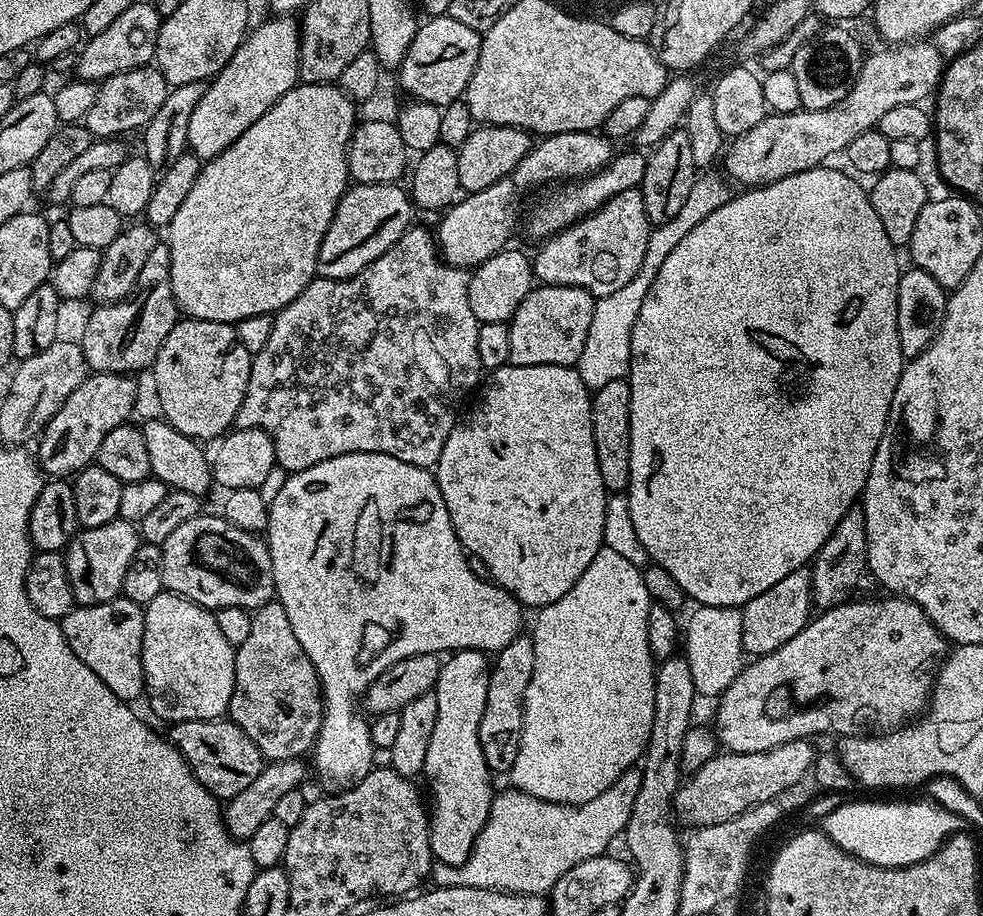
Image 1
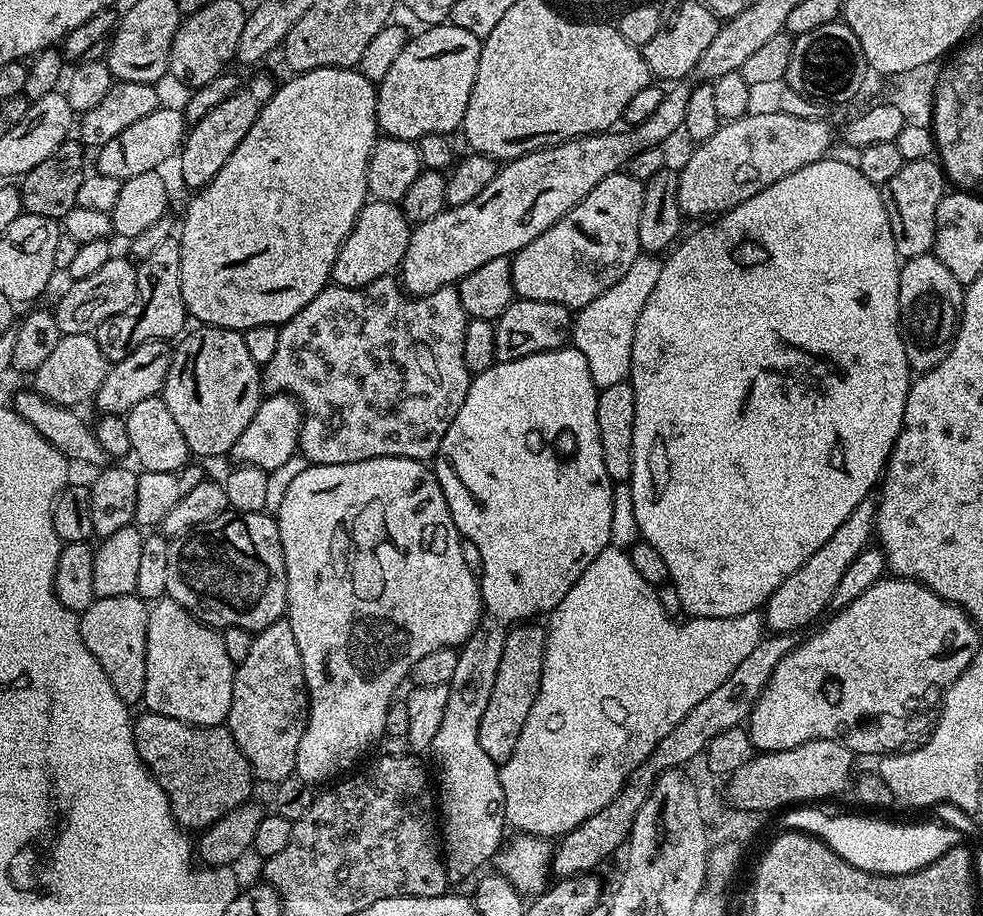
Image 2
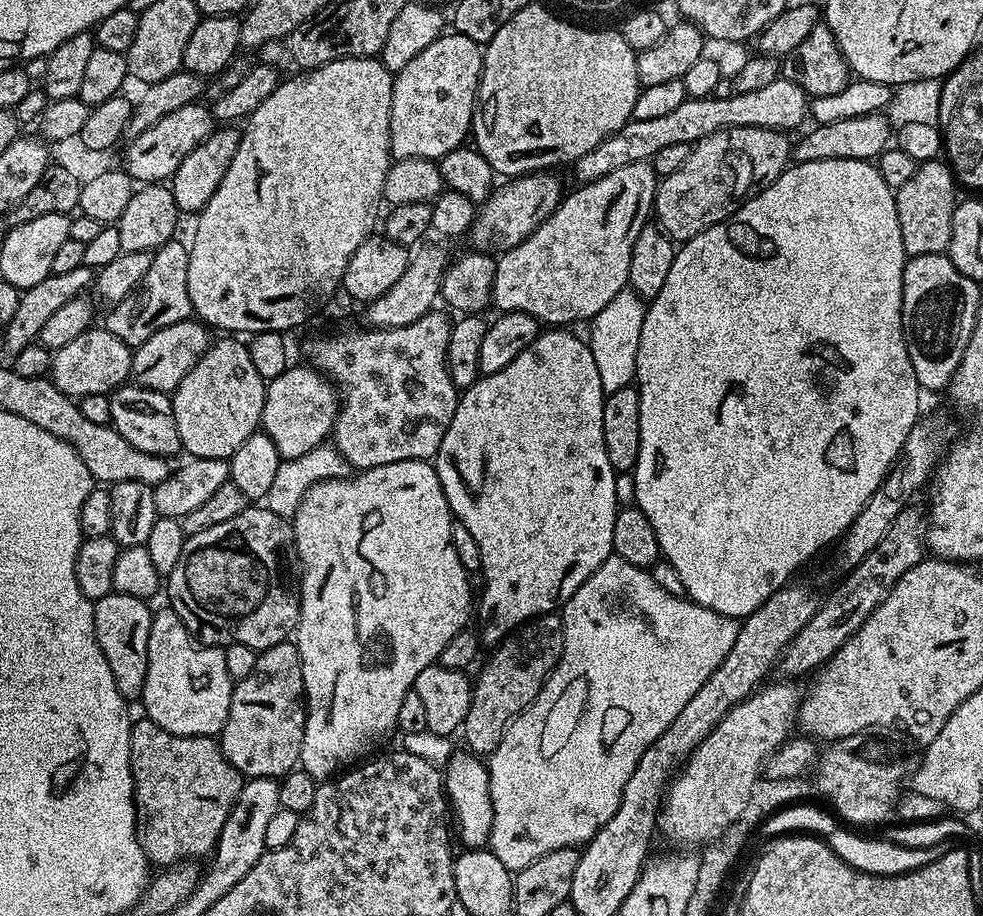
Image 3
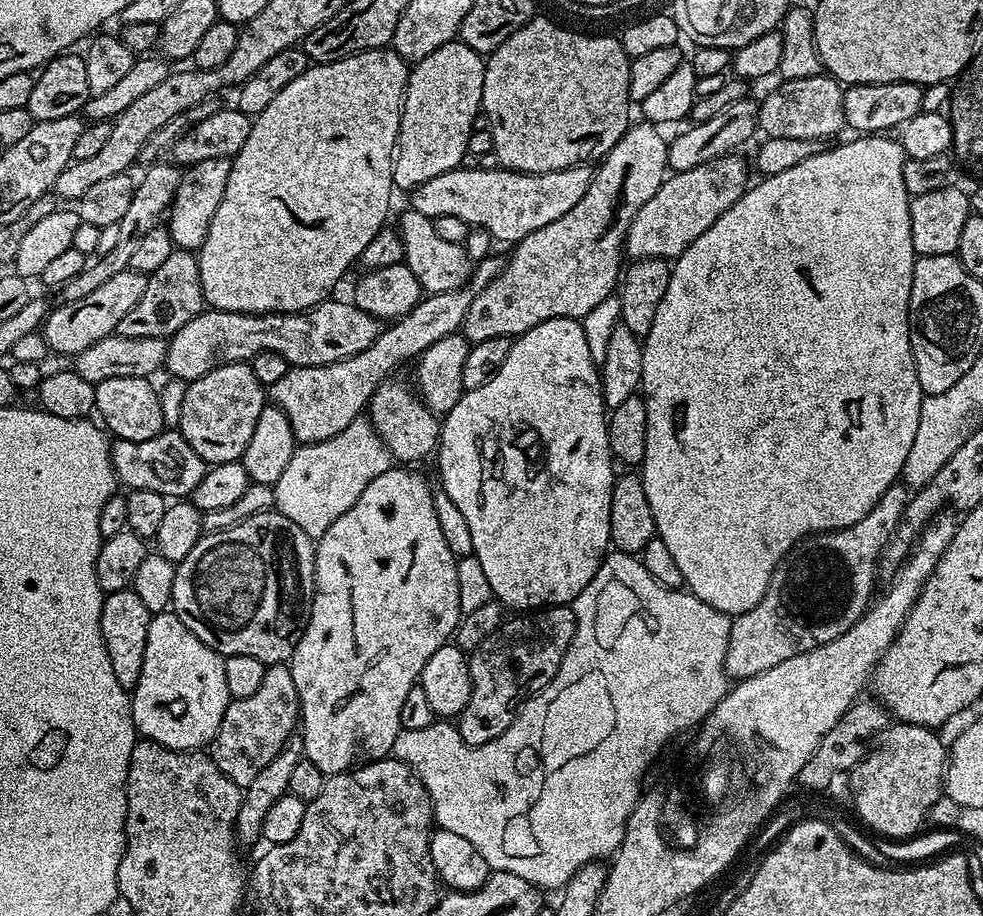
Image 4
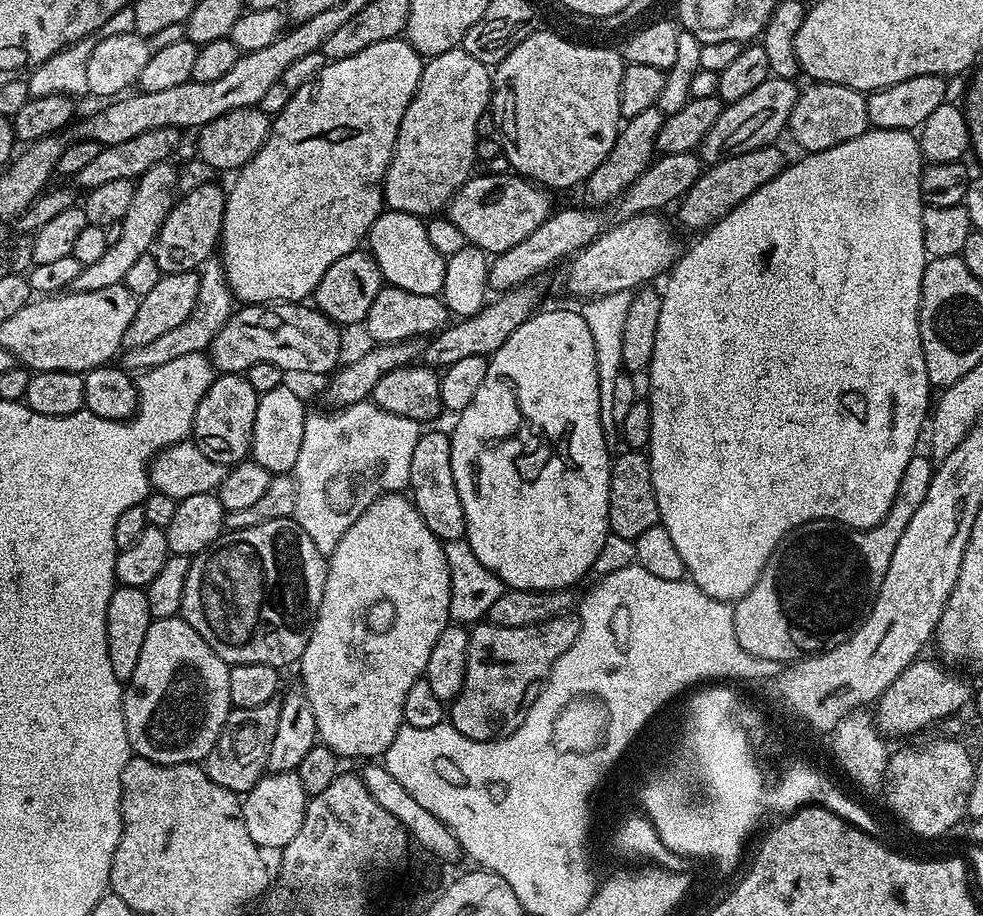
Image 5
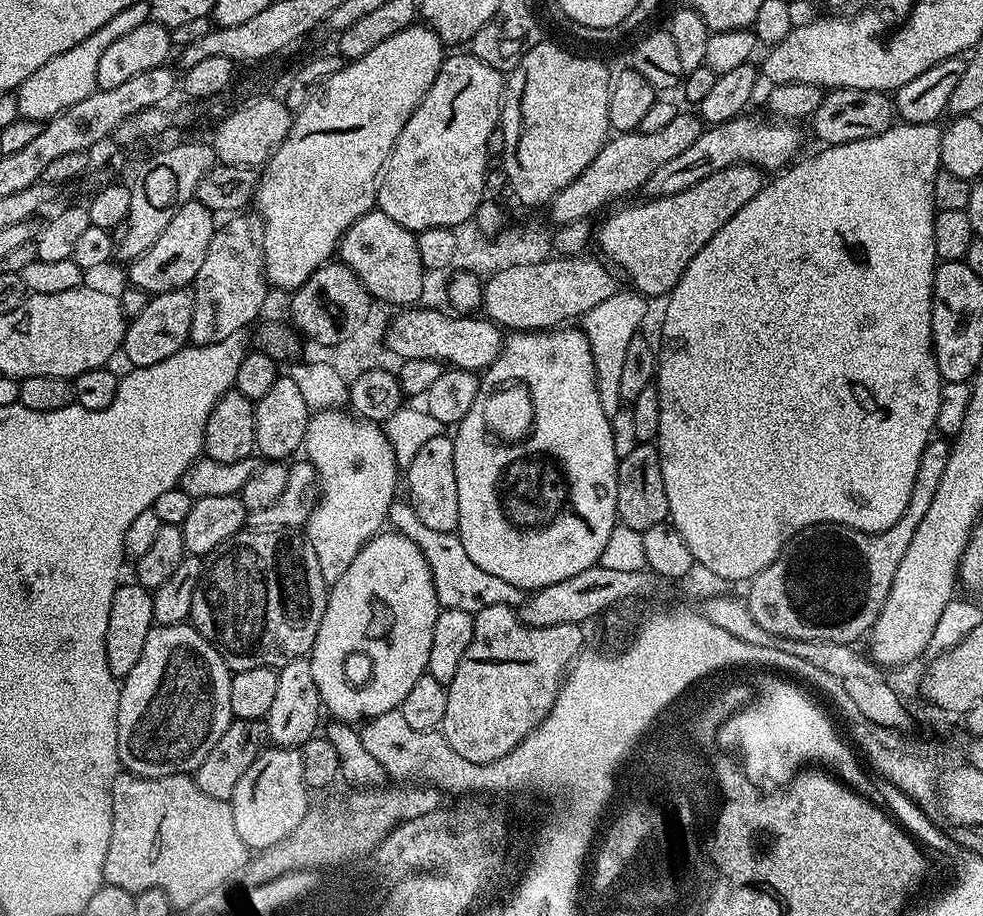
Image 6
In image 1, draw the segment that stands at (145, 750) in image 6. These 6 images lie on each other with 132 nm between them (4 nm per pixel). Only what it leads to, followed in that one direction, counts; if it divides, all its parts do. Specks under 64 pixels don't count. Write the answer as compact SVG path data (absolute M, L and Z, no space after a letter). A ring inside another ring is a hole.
M167 590L160 592L148 604L143 605L144 633L142 634L142 670L144 671L144 696L152 712L160 720L219 720L228 712L230 698L234 694L234 662L236 650L226 642L222 630L218 630L215 611L203 608Z

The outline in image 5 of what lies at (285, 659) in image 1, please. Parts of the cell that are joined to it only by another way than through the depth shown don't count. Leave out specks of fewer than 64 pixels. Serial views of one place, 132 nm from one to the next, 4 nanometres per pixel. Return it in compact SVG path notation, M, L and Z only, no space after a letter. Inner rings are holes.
M276 700L262 706L233 708L216 739L216 745L210 750L206 761L208 776L218 786L237 794L246 794L265 775L270 758L270 745L274 742L274 733L278 730L280 705Z

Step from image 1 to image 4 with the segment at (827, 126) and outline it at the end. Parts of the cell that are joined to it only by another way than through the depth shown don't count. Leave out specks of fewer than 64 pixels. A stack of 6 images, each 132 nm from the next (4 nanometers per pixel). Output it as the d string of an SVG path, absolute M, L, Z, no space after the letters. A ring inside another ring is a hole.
M733 154L702 162L702 166L694 166L694 170L672 172L664 179L654 198L650 198L650 202L634 214L623 251L627 255L629 252L632 260L662 258L675 261L686 246L698 238L698 234L706 234L719 216L726 214L726 210L730 210L730 206L734 206L734 202L738 202L738 198L748 191L748 168L750 172L749 161L747 164L740 154Z

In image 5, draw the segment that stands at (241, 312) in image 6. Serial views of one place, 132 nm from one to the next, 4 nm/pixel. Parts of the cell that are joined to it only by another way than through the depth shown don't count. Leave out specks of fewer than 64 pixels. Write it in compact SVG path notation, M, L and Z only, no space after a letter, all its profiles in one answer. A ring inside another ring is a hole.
M213 258L206 261L199 269L200 289L198 298L194 302L194 310L190 310L186 322L174 326L167 333L159 338L154 338L146 346L138 346L123 353L123 367L132 372L141 372L146 369L153 369L155 366L162 366L171 359L180 358L185 354L207 351L217 336L222 326L232 317L234 311L234 297L228 279L224 276L224 265L219 259Z

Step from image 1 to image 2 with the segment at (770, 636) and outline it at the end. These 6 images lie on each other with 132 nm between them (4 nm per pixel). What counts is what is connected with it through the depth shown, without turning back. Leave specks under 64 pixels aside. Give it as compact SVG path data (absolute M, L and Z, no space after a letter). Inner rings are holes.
M869 498L858 502L854 506L854 514L830 534L826 546L818 550L818 554L810 554L810 558L770 594L767 604L762 609L762 615L767 631L772 634L796 634L799 628L804 628L807 624L812 624L816 619L819 621L825 615L824 607L835 601L838 582L842 582L842 574L846 574L846 569L858 554L869 547L876 531L876 505L875 499Z

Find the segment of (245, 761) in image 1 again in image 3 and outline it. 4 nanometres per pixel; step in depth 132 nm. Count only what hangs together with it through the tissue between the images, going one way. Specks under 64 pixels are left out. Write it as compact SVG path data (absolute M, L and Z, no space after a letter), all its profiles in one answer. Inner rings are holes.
M147 718L133 723L128 745L132 786L138 805L138 835L149 865L171 866L182 860L207 857L215 849L222 826L226 826L226 818L242 790L245 777L230 763L213 737L170 734L170 730L162 730L162 726Z

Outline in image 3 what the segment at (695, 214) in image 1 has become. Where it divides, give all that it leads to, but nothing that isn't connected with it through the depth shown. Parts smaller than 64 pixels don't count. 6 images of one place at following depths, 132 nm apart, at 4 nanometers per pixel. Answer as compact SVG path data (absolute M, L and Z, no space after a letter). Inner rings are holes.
M631 288L622 289L590 321L592 328L586 333L588 349L594 354L594 363L598 366L598 378L602 378L602 390L607 394L614 390L629 387L636 378L638 362L638 338L642 338L645 301Z

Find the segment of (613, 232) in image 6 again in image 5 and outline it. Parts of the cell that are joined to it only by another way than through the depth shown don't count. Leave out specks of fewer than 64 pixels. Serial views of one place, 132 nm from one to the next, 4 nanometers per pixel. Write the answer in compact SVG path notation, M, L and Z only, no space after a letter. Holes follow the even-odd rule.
M765 146L746 150L742 154L734 154L730 158L718 161L717 164L707 165L701 171L698 182L690 186L685 196L680 197L678 207L675 209L676 216L684 228L700 228L696 230L707 230L720 221L723 216L730 214L734 206L738 206L754 190L766 186L786 166L786 159L776 146Z

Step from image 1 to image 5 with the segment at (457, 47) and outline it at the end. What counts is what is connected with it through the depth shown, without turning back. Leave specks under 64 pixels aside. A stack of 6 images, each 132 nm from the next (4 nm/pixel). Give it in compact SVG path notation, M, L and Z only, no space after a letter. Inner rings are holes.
M463 47L451 48L446 54L438 54L425 63L414 98L410 106L406 106L406 114L402 114L392 161L388 173L384 175L384 202L391 211L428 218L447 209L453 194L473 175L476 131L480 128L484 111L489 111L491 94L492 77L489 65L478 62L478 58L464 51Z

